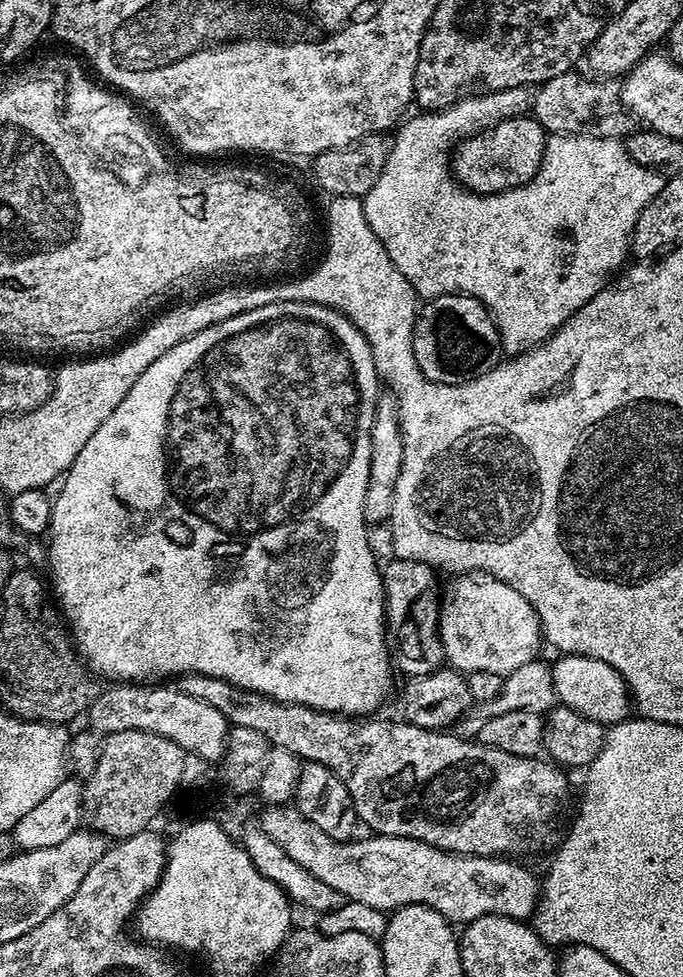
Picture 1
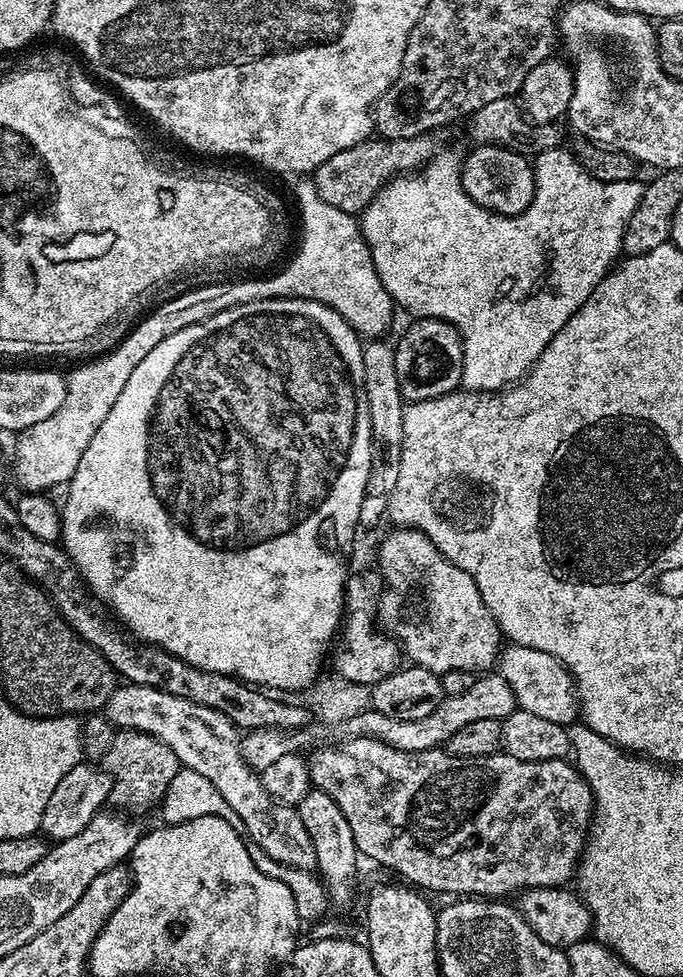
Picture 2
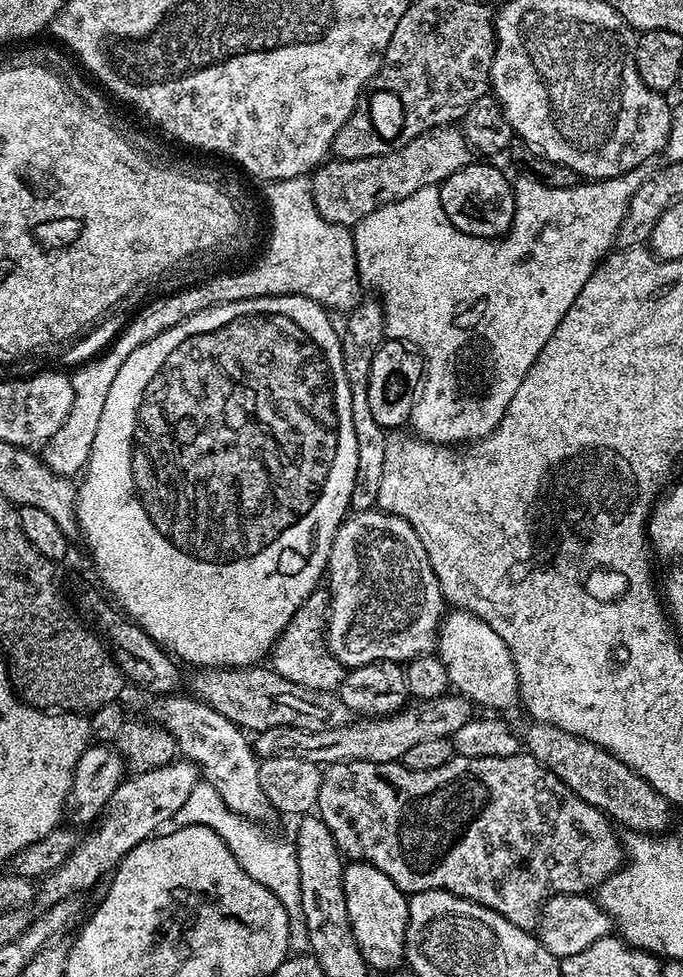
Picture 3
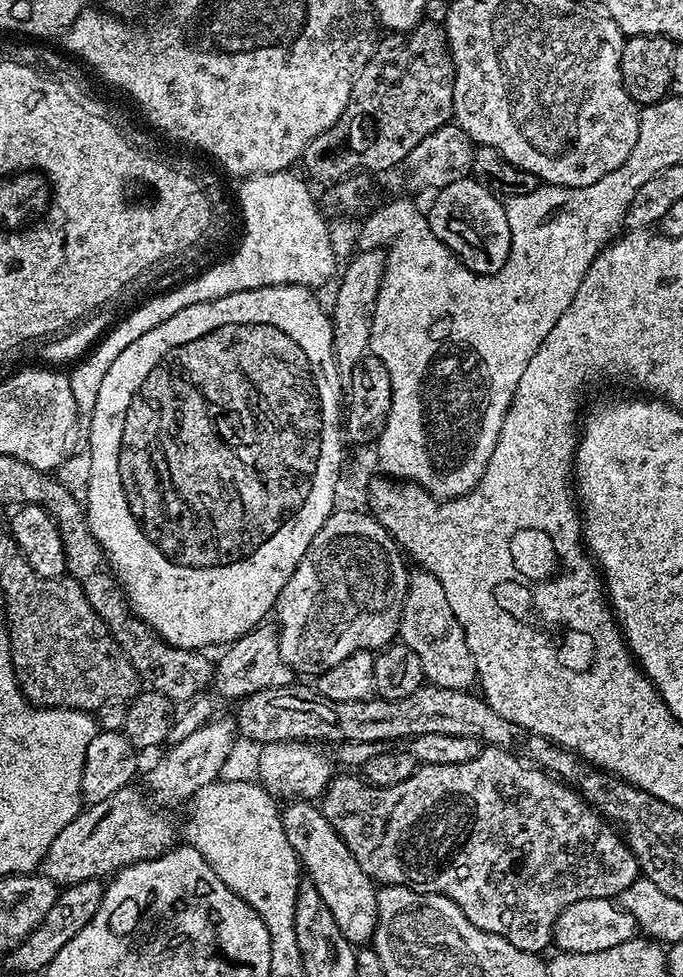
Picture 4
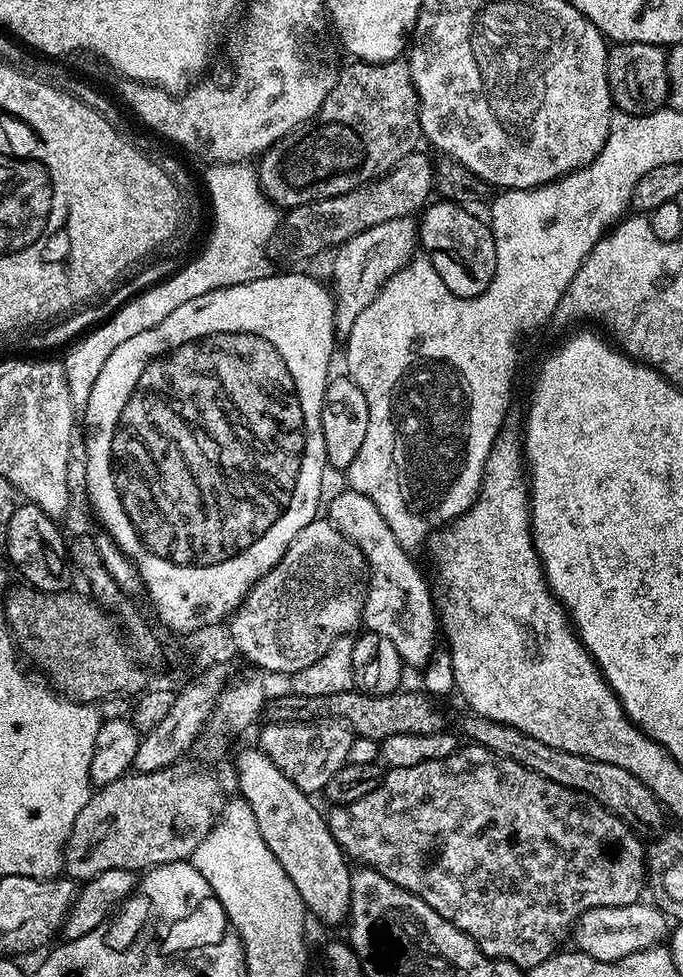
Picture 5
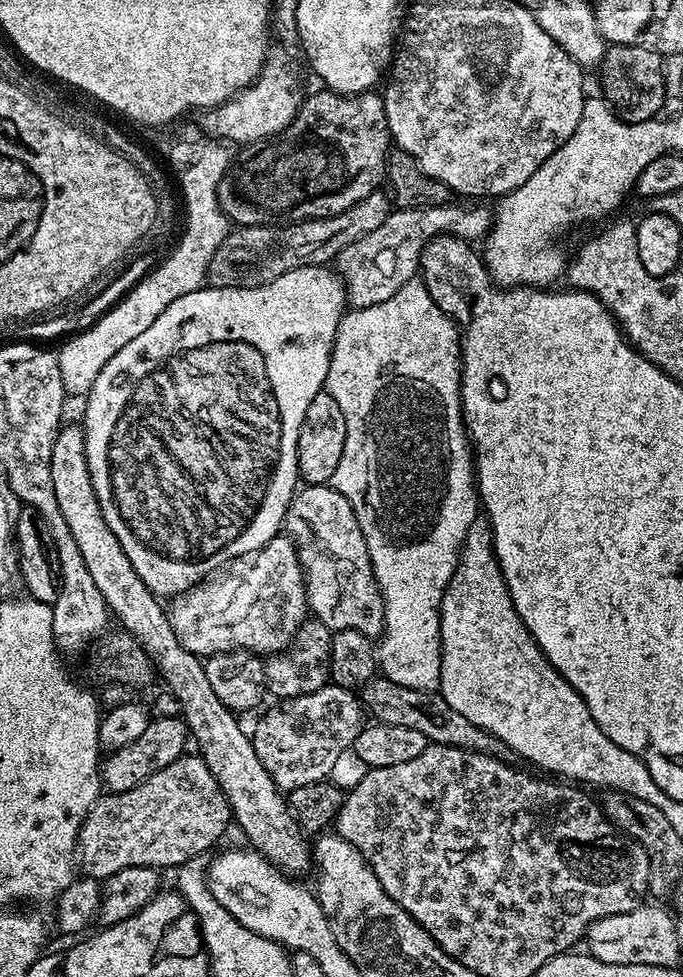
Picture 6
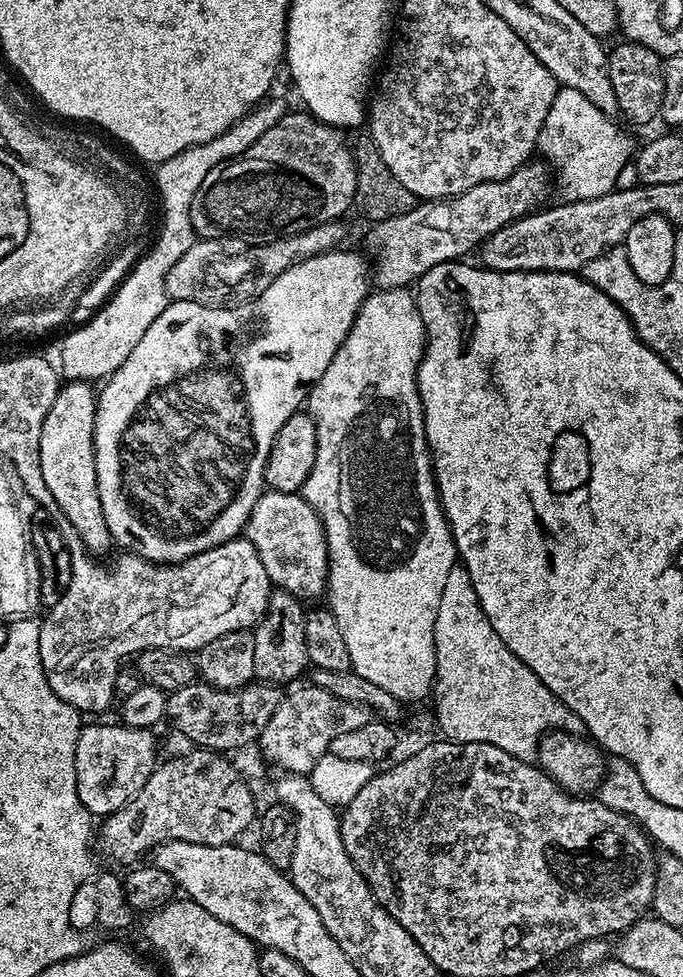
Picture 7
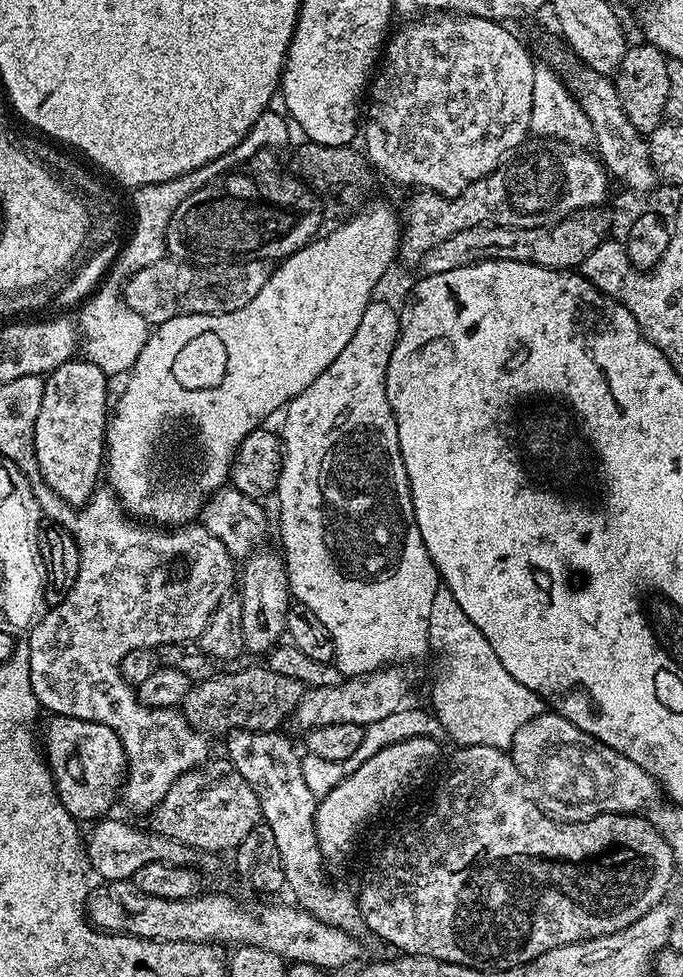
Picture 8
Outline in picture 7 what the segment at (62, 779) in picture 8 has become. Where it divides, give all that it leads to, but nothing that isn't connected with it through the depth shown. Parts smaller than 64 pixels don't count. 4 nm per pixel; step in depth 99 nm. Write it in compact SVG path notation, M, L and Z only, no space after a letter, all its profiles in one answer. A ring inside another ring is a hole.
M123 723L88 724L81 727L78 746L74 749L74 779L78 782L78 798L83 811L103 818L118 811L150 778L158 763L156 732L147 728L125 728Z

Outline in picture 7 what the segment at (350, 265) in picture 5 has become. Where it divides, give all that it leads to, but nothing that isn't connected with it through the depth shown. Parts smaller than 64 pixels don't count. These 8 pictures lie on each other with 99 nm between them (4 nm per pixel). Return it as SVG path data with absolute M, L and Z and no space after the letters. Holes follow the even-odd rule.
M529 162L505 180L486 182L466 190L460 196L447 200L426 200L416 203L406 214L398 214L394 218L375 221L368 232L368 252L371 267L374 269L374 284L377 289L408 288L423 278L431 268L439 268L449 262L456 262L459 256L468 251L479 249L484 239L494 234L502 226L520 220L537 210L545 207L544 199L548 196L548 187L553 187L554 176L544 164Z

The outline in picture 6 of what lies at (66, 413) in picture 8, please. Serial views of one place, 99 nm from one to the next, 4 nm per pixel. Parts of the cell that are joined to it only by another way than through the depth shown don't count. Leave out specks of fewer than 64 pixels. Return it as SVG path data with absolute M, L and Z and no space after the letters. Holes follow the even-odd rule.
M61 427L56 436L52 451L52 485L54 496L58 498L58 510L62 510L66 526L70 526L70 534L82 554L82 562L86 562L86 570L90 570L90 578L94 578L94 586L98 586L98 594L102 594L109 613L120 619L119 627L130 633L144 647L146 654L150 654L159 679L168 683L165 684L167 691L179 702L191 739L194 744L196 740L200 747L197 748L198 755L206 762L210 774L214 774L232 808L235 827L237 824L244 831L255 851L285 873L300 874L296 872L304 872L307 868L309 871L314 852L297 814L289 807L285 793L276 787L266 766L262 766L251 735L246 728L244 732L243 726L236 721L237 713L214 694L206 678L205 661L182 644L165 605L163 608L156 593L148 589L142 578L138 578L138 570L134 570L130 558L126 558L122 542L118 542L114 530L110 530L106 523L84 453L83 427Z

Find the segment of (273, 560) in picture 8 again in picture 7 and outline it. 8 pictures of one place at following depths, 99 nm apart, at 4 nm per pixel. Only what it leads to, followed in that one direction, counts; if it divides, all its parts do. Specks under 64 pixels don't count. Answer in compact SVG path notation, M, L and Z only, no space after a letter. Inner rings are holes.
M276 590L273 591L272 597L268 600L268 609L265 610L264 616L261 620L258 621L255 628L251 629L251 636L254 642L254 670L255 670L255 679L260 682L267 682L270 684L275 684L277 686L285 686L284 684L291 685L293 682L291 680L296 680L299 678L300 675L307 673L310 668L310 661L308 659L308 647L306 646L306 626L304 625L304 618L306 615L306 608L303 608L301 597L293 596L290 592L285 592L283 590Z

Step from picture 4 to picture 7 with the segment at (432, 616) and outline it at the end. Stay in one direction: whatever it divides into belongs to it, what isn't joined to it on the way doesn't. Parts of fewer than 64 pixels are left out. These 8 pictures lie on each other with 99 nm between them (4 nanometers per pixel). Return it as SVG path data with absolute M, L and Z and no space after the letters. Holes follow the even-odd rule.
M265 491L259 502L252 507L243 535L258 550L260 561L266 566L268 576L277 589L301 598L325 595L329 561L328 540L324 537L324 524L320 521L320 516L306 503L303 495L295 492Z

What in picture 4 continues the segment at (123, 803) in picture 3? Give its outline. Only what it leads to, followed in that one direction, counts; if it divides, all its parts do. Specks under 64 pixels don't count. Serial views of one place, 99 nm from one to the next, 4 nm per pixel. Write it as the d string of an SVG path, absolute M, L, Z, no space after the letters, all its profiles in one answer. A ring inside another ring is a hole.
M215 717L194 731L182 742L172 744L169 751L147 772L146 784L151 799L162 808L187 803L192 795L219 779L236 739L238 729L233 717Z

